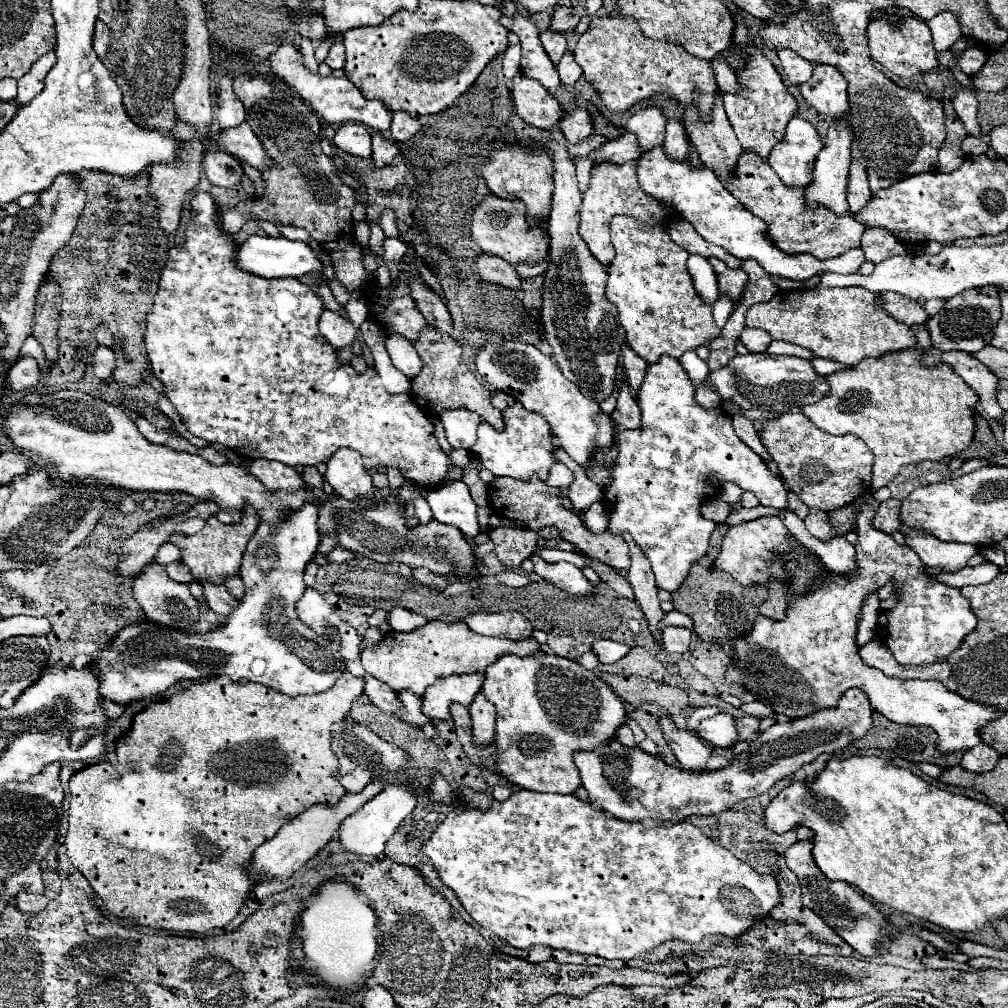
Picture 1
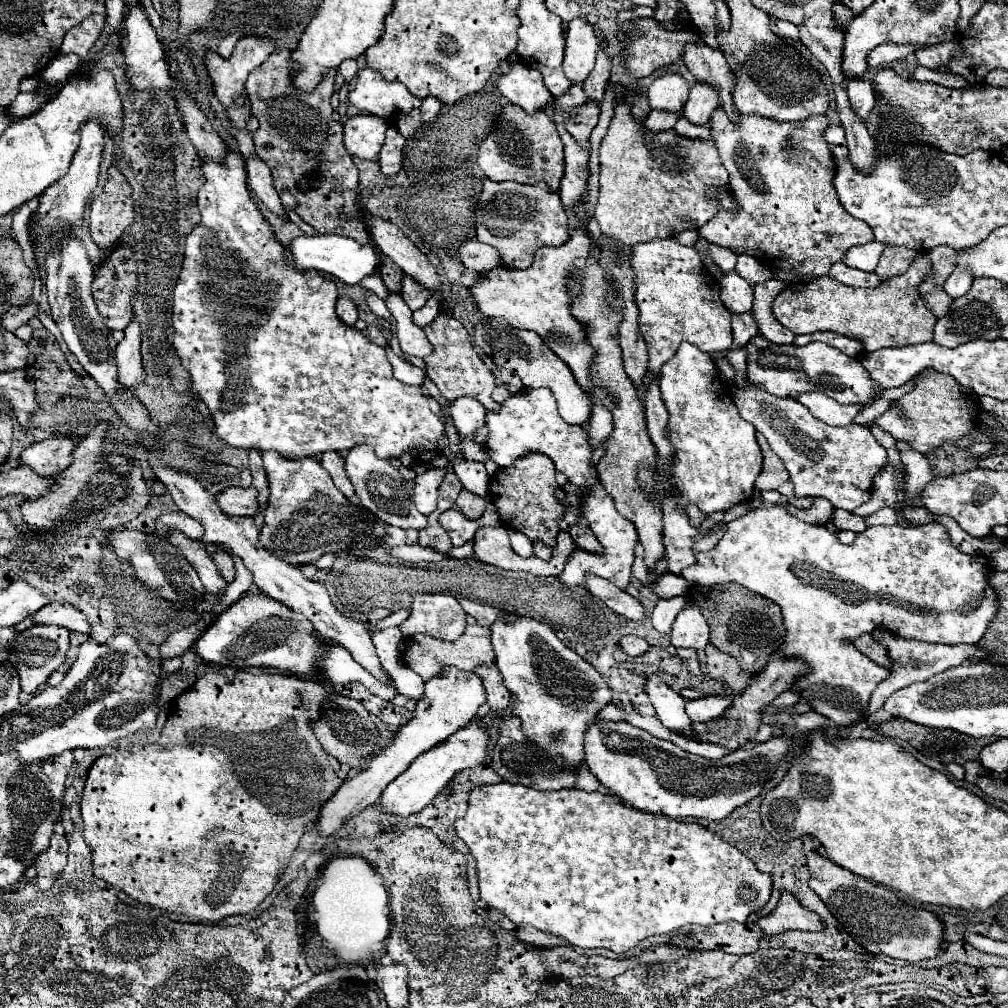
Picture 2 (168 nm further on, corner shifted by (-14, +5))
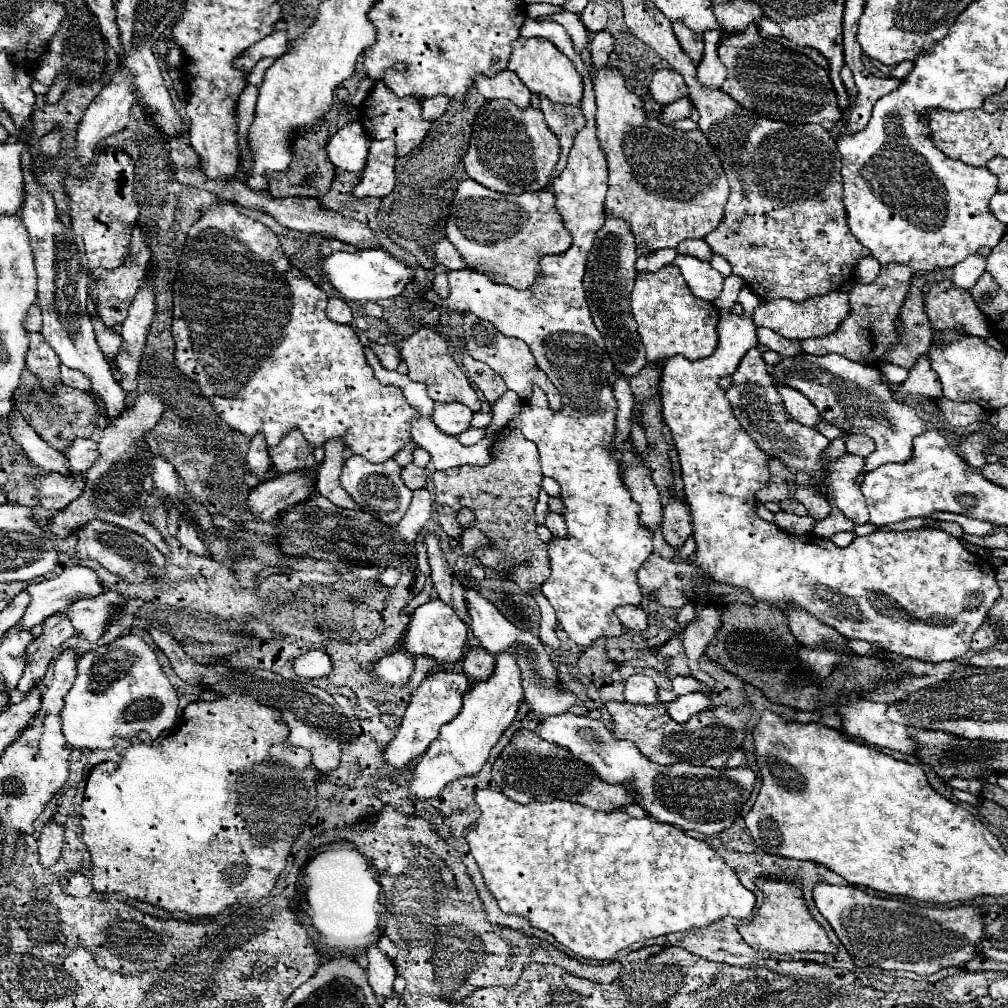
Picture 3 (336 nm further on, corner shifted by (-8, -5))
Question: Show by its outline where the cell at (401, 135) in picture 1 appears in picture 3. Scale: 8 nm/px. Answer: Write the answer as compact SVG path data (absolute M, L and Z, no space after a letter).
M434 96L434 98L428 98L422 102L422 116L426 120L438 120L442 116L442 112L446 110L446 104L450 100L446 96Z

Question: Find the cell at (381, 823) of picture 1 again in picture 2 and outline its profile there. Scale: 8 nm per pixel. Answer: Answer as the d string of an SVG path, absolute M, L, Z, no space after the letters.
M472 718L466 726L462 726L458 732L454 732L446 742L440 742L438 746L432 746L424 754L420 754L390 786L382 792L382 810L386 814L396 814L396 816L410 816L426 808L438 792L462 770L476 768L484 764L486 758L486 748L490 742L490 732L478 718Z

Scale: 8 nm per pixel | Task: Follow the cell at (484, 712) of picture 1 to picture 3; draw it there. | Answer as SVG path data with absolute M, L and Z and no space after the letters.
M474 648L464 658L464 674L470 678L472 684L476 684L476 680L488 680L488 676L492 676L494 672L494 662L496 660L492 654L482 648Z

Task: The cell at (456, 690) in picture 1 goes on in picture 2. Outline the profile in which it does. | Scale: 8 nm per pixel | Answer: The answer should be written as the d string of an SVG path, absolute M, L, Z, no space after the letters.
M446 666L444 672L438 678L430 678L424 684L424 694L422 698L416 702L414 714L412 718L400 726L400 730L394 734L392 742L386 744L368 764L368 768L360 770L354 778L346 780L338 792L324 804L322 812L320 812L320 834L322 836L330 836L334 834L350 816L360 814L366 806L374 804L382 790L398 776L402 774L402 770L406 770L406 766L410 766L410 762L422 754L422 750L436 746L438 742L444 742L450 734L454 734L454 730L462 728L466 722L470 722L472 718L476 718L478 708L486 702L486 692L484 686L480 682L480 678L474 672L466 672L466 670L458 670L452 666Z

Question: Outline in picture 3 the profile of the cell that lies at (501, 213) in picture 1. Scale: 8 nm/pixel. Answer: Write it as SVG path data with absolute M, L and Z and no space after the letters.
M462 180L454 192L452 208L450 208L450 218L448 224L444 226L446 238L456 246L460 256L466 260L468 268L486 274L492 282L496 284L508 284L514 288L530 288L534 278L538 276L538 260L544 254L562 254L570 248L572 238L568 236L560 214L556 212L554 206L554 194L548 190L538 190L538 192L524 192L520 196L510 196L510 194L496 194L474 180Z

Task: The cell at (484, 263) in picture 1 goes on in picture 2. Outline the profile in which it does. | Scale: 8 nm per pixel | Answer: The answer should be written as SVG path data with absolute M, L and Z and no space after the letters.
M466 240L458 248L458 254L460 254L462 264L476 272L486 272L486 270L498 268L498 252L492 246L482 244L478 240Z

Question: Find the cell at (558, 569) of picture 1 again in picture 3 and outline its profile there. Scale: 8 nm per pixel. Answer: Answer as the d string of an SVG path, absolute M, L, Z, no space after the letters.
M620 606L620 608L616 608L616 616L622 622L622 626L628 630L642 632L648 626L646 612L640 606Z

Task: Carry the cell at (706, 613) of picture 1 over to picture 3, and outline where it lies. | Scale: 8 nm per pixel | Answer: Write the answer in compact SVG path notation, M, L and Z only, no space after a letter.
M714 604L714 608L720 612L722 626L716 630L716 636L706 646L704 654L726 668L728 672L736 674L744 682L760 688L764 696L776 704L784 704L796 710L814 710L818 704L820 690L816 686L806 688L788 688L786 686L786 674L792 672L792 666L796 670L796 658L798 658L798 642L790 634L788 618L768 606L768 604Z

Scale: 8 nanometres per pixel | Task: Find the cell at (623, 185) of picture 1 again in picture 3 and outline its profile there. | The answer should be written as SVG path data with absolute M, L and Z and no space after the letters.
M600 68L594 74L596 92L596 128L600 148L608 160L608 194L604 210L614 218L624 218L634 234L636 248L648 248L650 252L660 248L676 248L682 240L704 238L710 234L724 216L728 200L728 180L720 166L720 160L700 130L682 132L672 126L660 124L656 118L648 118L644 104L638 96L626 90L624 76L618 68Z

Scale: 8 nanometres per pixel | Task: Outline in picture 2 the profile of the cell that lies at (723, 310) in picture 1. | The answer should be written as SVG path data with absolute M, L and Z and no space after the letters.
M735 271L724 274L724 278L720 280L720 292L722 292L722 302L728 306L730 312L740 314L752 308L754 290Z

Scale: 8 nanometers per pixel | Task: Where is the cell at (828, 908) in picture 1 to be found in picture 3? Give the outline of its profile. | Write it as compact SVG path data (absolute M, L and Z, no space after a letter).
M818 882L812 890L816 908L830 922L836 936L852 956L856 966L874 966L882 970L908 970L920 976L930 976L942 968L960 966L978 954L978 944L984 940L982 912L974 906L958 908L922 908L920 912L902 900L888 900L878 896L868 896L856 886L836 886L828 882Z

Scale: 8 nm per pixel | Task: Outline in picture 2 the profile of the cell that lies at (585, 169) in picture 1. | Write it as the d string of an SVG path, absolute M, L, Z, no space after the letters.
M584 102L570 110L570 116L564 120L564 124L566 124L566 130L570 132L570 136L578 144L582 144L590 138L590 132L598 124L598 112L600 110L598 110L596 102Z

